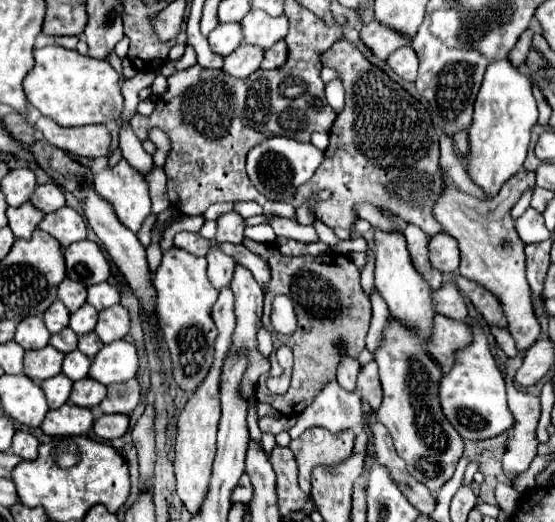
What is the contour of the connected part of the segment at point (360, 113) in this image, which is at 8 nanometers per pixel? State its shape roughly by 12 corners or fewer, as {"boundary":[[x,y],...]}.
{"boundary":[[349,41],[323,165],[299,187],[351,229],[371,203],[427,235],[443,189],[431,115]]}

